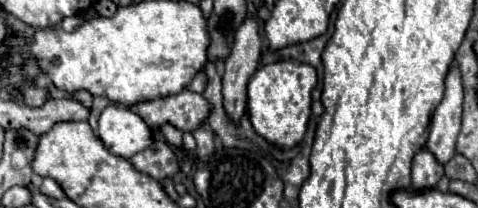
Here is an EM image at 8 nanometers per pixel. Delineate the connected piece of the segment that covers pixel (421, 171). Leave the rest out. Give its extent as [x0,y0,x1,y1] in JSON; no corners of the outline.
[412,150,444,190]

